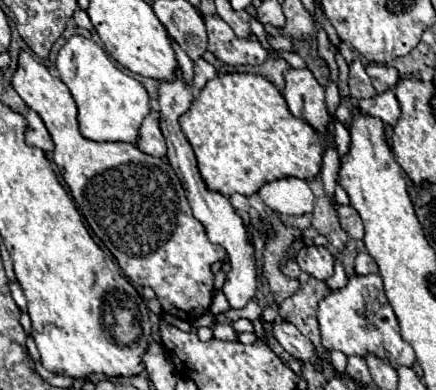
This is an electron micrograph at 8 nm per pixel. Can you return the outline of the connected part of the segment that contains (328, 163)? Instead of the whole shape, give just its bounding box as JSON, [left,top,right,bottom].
[321,144,339,196]

